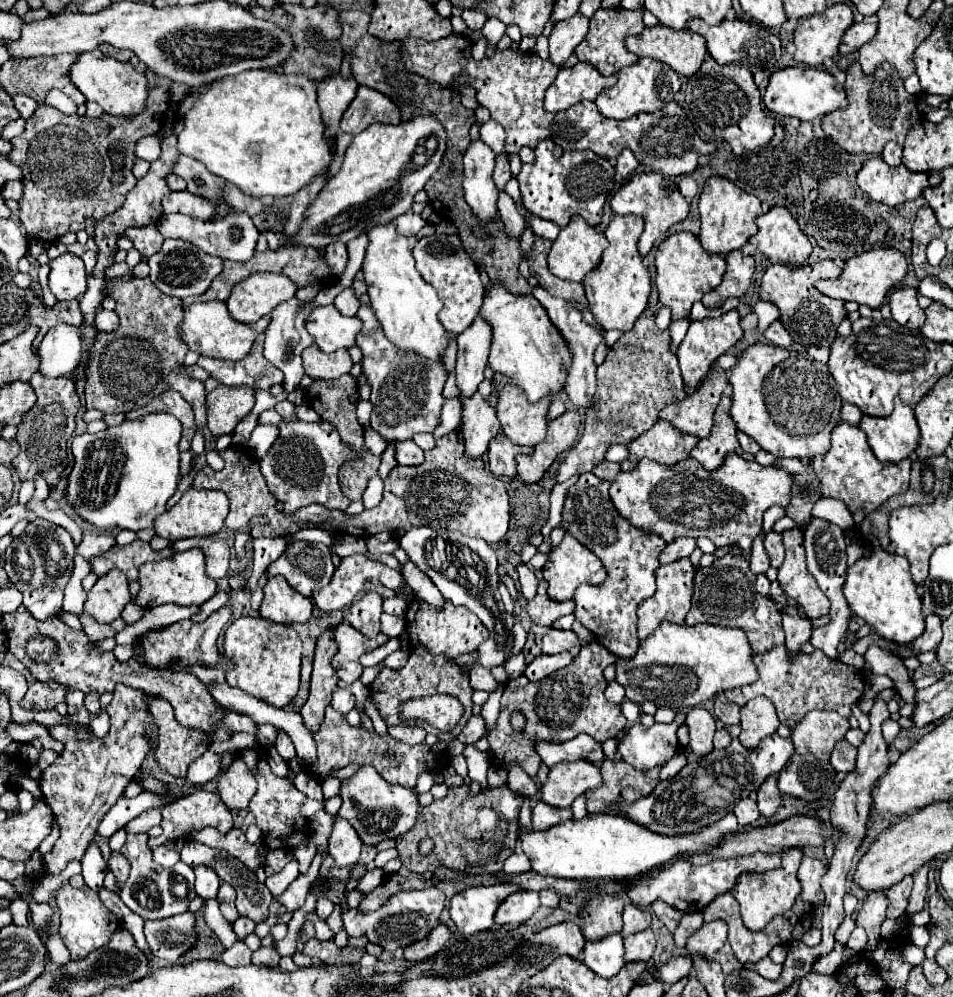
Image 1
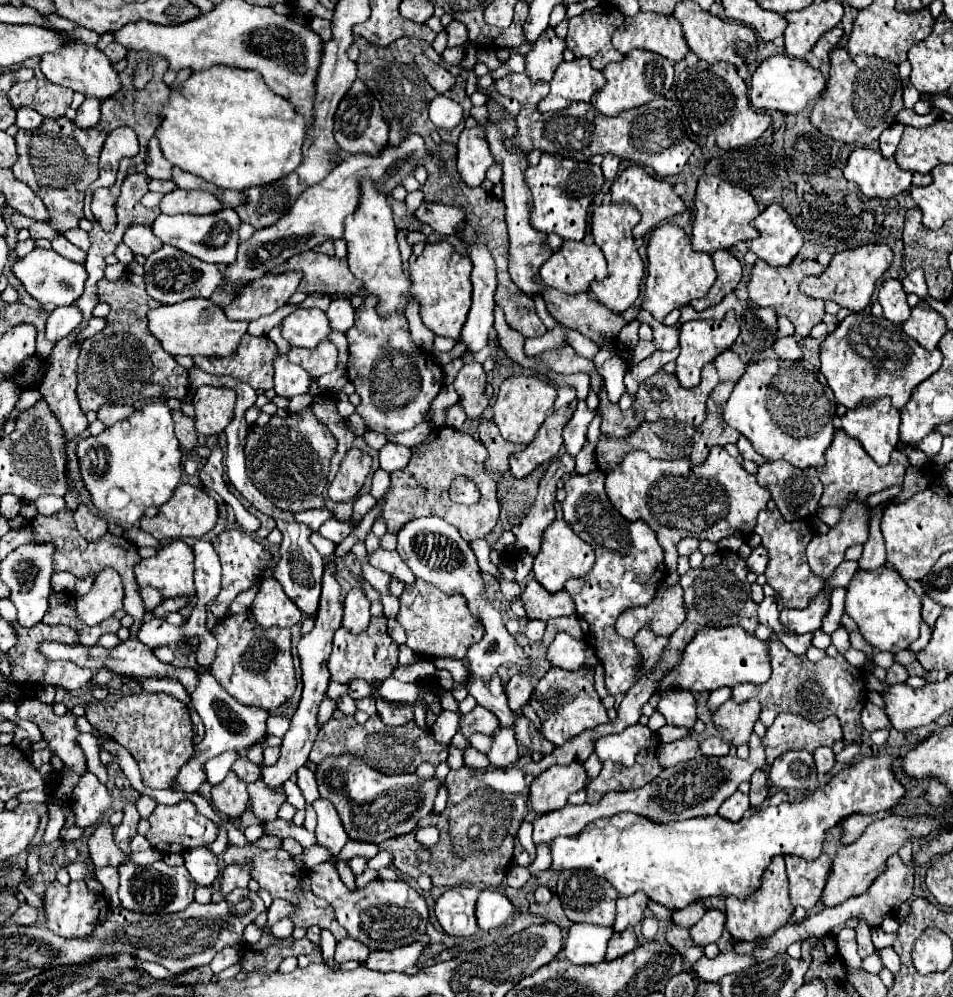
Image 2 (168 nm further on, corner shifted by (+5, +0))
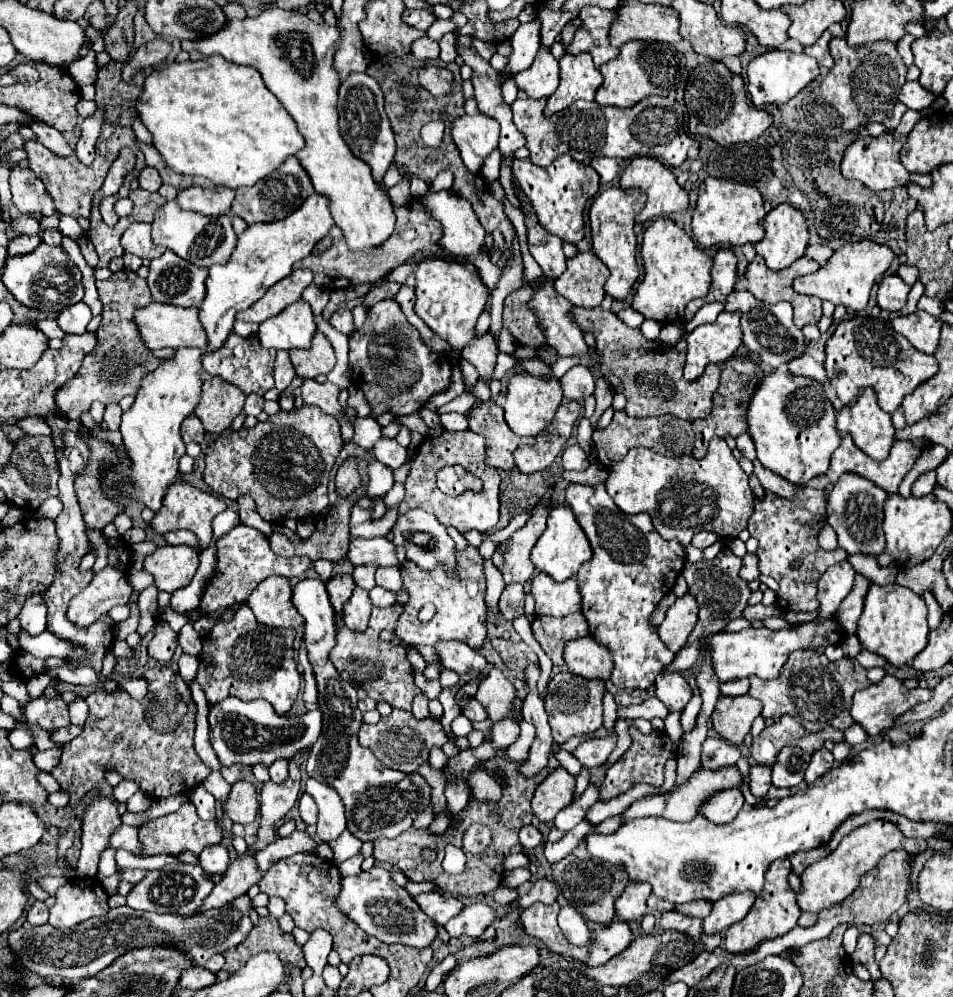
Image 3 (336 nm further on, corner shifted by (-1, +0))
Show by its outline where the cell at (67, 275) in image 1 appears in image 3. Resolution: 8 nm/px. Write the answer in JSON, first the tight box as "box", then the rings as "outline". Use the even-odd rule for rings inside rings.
{"box":[2,244,84,314],"outline":[[[40,244],[34,252],[20,254],[20,256],[8,256],[4,264],[4,274],[2,282],[6,290],[24,306],[36,308],[42,312],[54,312],[60,314],[66,306],[72,306],[82,300],[84,288],[82,288],[82,274],[66,258],[66,250],[62,246],[48,246]]]}

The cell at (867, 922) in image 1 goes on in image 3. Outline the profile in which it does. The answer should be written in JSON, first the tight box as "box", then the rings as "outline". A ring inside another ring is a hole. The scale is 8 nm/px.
{"box":[850,934,880,980],"outline":[[[860,934],[858,938],[858,946],[854,950],[854,954],[850,954],[854,964],[862,964],[868,968],[868,972],[872,974],[872,980],[880,978],[880,968],[878,962],[874,960],[874,940],[870,934]]]}

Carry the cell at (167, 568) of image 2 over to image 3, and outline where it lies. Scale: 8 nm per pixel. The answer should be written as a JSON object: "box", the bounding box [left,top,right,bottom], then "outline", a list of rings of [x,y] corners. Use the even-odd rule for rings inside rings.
{"box":[144,544,198,592],"outline":[[[180,544],[180,546],[160,546],[144,560],[144,570],[154,576],[158,590],[174,592],[190,584],[192,576],[198,570],[198,550]]]}

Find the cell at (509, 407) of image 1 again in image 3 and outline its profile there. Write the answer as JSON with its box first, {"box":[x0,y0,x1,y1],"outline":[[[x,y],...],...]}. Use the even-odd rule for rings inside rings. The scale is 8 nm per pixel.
{"box":[506,372,562,426],"outline":[[[516,372],[506,392],[508,426],[548,426],[562,400],[562,388],[556,378],[538,378],[528,372]]]}

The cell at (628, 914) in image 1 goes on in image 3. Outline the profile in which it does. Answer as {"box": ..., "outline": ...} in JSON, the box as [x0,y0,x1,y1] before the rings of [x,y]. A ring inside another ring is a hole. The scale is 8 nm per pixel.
{"box":[616,882,650,922],"outline":[[[628,882],[624,892],[616,898],[616,912],[624,922],[638,920],[646,914],[646,898],[650,896],[648,882]]]}

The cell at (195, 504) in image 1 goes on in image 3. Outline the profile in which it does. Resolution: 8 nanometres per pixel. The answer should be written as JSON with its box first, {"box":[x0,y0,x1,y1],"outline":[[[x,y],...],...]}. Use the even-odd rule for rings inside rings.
{"box":[152,482,226,550],"outline":[[[174,482],[166,496],[164,496],[164,502],[162,502],[162,508],[156,512],[156,516],[152,518],[152,528],[158,532],[158,534],[164,534],[164,532],[170,532],[170,530],[190,530],[196,538],[198,538],[198,546],[200,550],[208,548],[210,540],[212,540],[212,520],[216,514],[224,512],[226,510],[226,502],[212,496],[212,494],[206,494],[198,488],[194,488],[192,484],[186,484],[186,482]]]}

